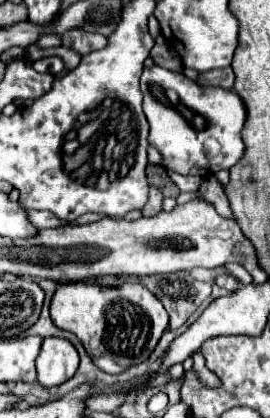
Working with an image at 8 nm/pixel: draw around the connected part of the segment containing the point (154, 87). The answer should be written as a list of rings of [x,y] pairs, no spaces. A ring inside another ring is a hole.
[[[162,66],[146,68],[142,74],[142,94],[144,94],[144,114],[150,122],[150,136],[148,142],[156,146],[162,154],[162,164],[178,174],[196,174],[196,176],[210,176],[218,170],[230,170],[246,152],[242,142],[242,128],[246,122],[246,108],[242,98],[234,90],[224,88],[202,88],[194,80],[186,78],[184,74],[166,70]]]

